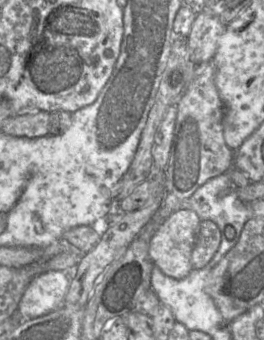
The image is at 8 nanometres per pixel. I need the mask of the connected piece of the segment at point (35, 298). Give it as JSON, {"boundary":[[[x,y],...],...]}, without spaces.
{"boundary":[[[52,270],[36,276],[25,289],[18,314],[24,320],[46,315],[64,303],[70,285],[67,272]]]}

